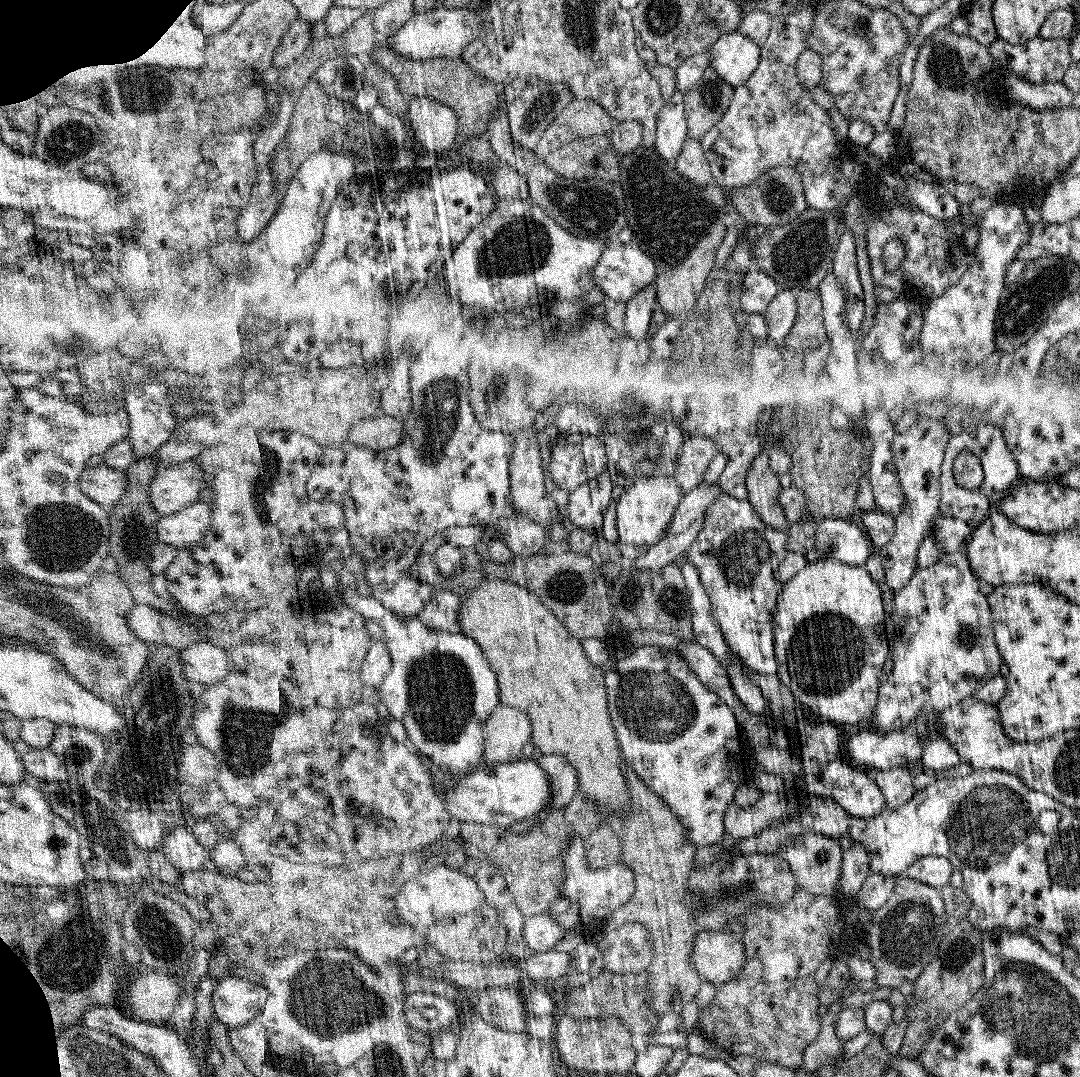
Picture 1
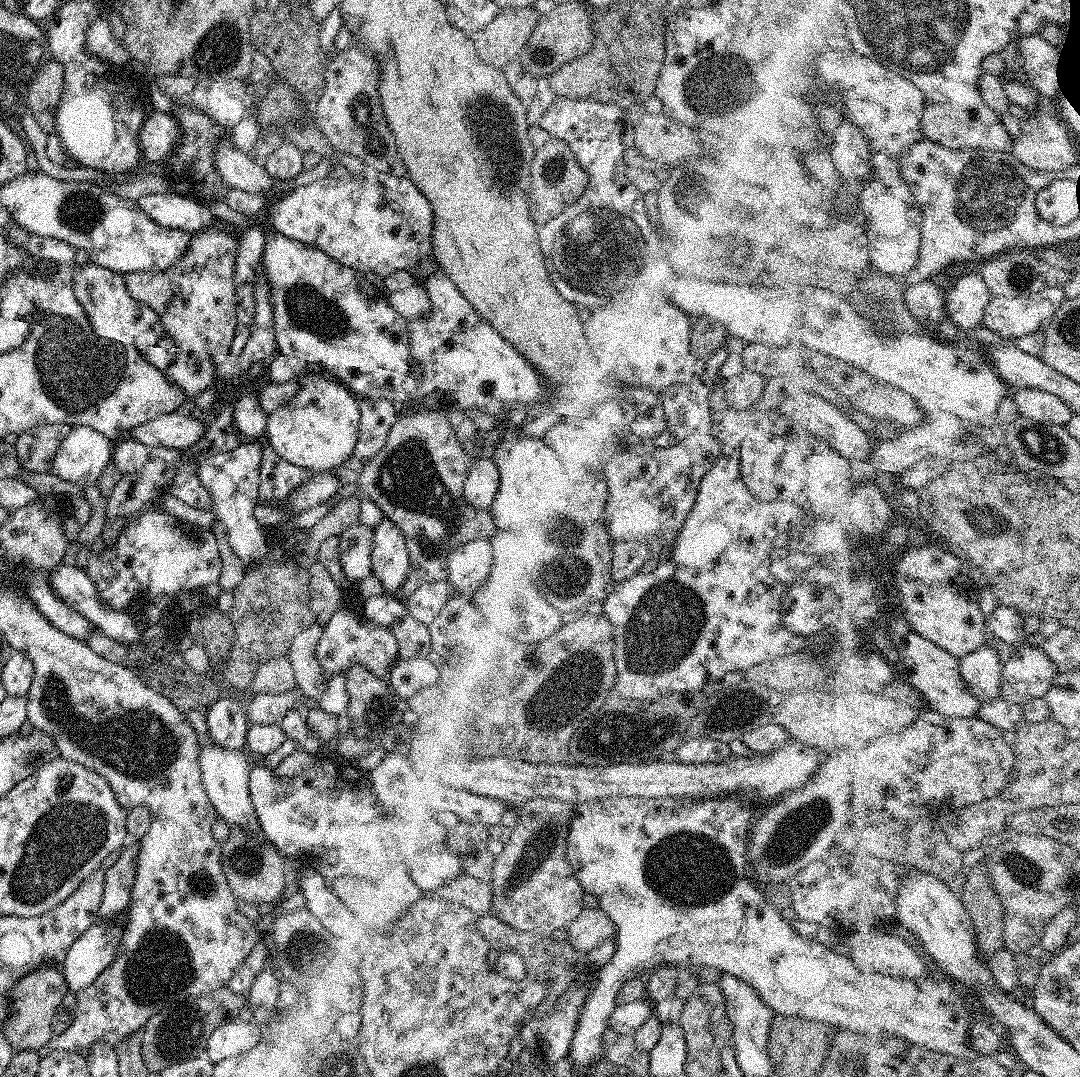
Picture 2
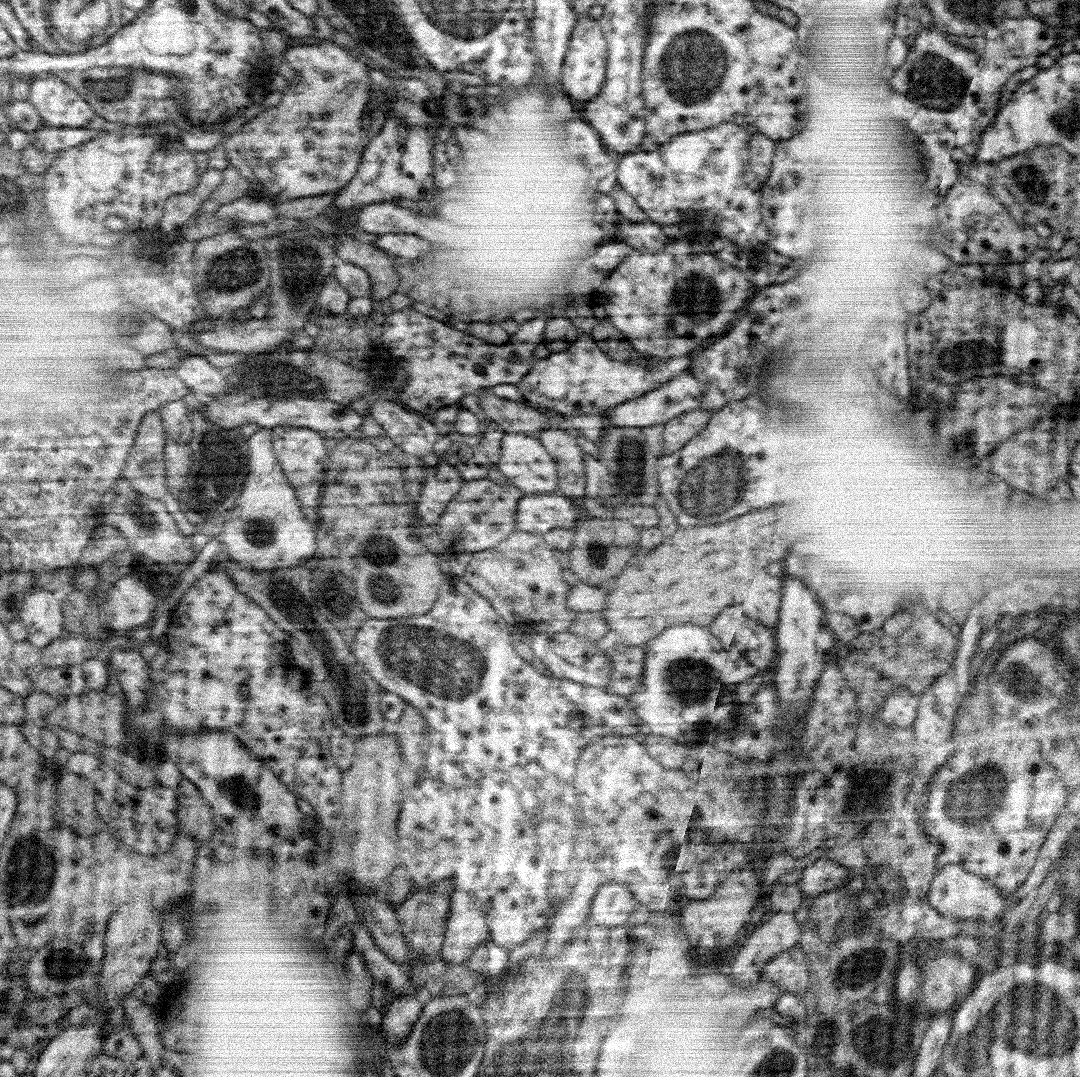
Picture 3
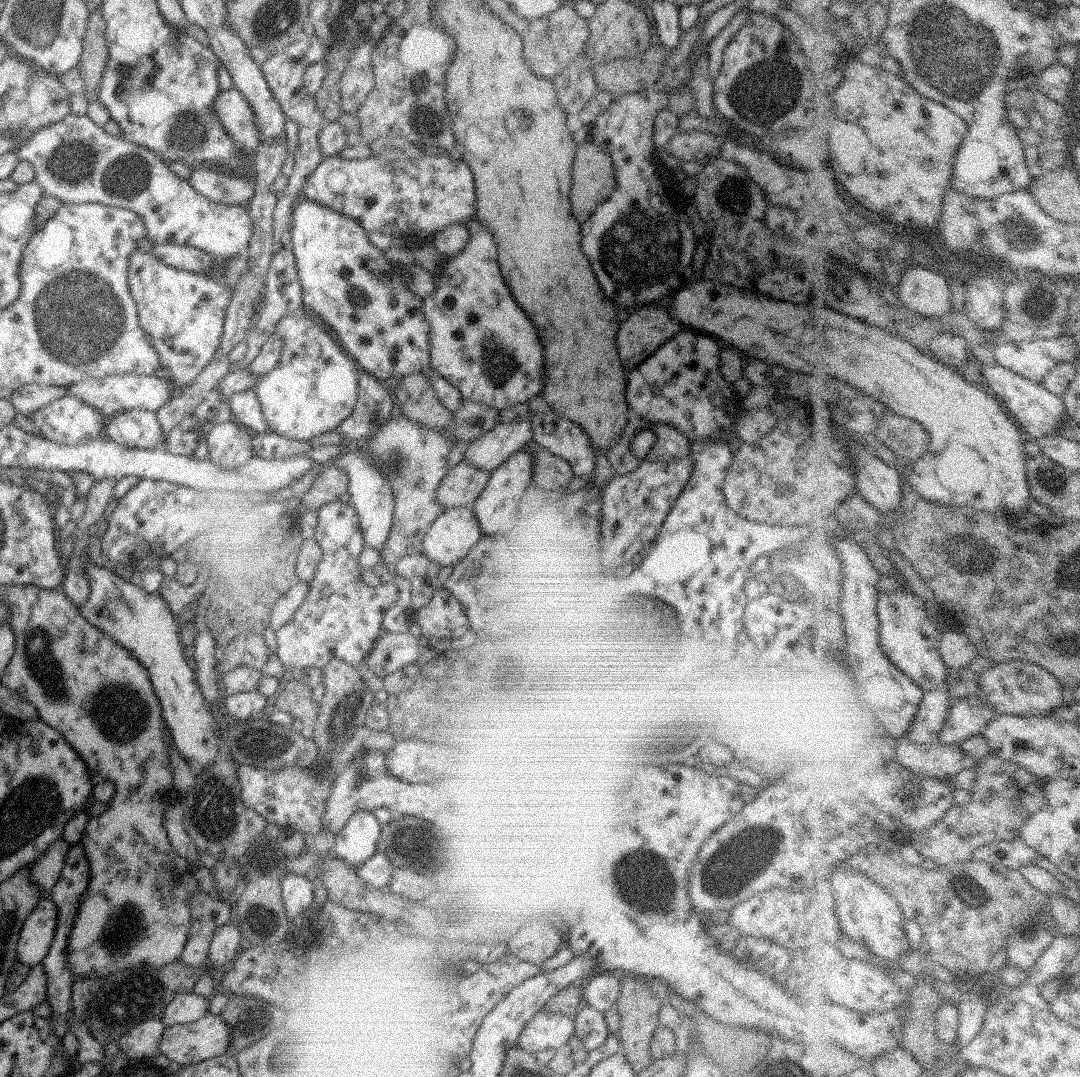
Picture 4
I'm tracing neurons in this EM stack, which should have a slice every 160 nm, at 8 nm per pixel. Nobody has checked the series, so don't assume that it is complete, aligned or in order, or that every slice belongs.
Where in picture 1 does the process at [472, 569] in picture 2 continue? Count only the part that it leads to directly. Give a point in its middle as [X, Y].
[644, 512]

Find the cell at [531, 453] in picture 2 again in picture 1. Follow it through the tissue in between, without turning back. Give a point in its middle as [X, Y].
[586, 508]

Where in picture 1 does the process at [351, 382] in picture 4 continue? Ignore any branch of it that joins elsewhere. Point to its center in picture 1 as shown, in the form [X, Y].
[828, 636]

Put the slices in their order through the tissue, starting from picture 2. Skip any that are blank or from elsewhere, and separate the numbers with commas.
2, 4, 3, 1

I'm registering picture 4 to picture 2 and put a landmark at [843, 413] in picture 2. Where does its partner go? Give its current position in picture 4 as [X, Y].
[862, 443]

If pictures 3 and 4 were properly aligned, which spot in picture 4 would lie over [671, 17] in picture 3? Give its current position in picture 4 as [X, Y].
[24, 327]

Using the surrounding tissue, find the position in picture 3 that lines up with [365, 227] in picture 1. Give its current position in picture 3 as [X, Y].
[220, 681]

